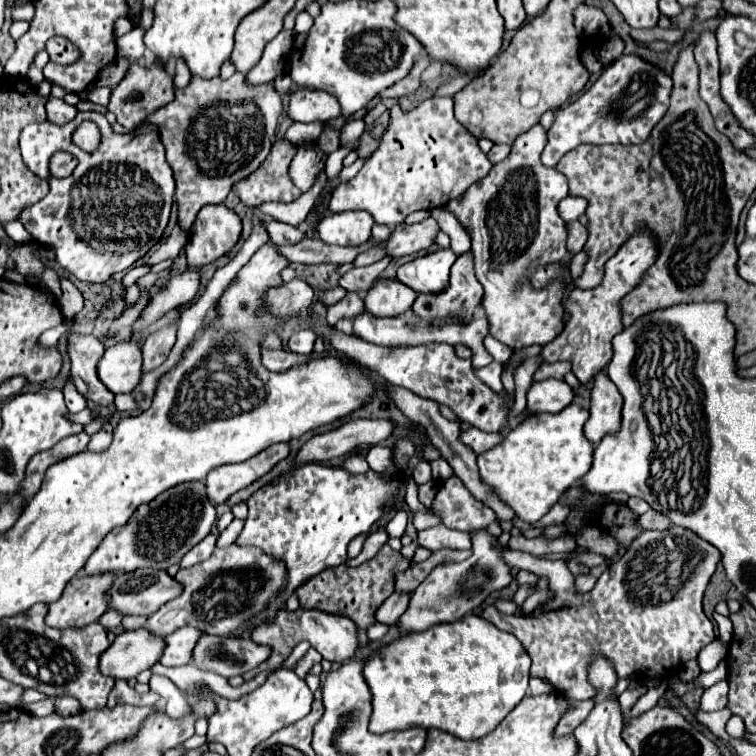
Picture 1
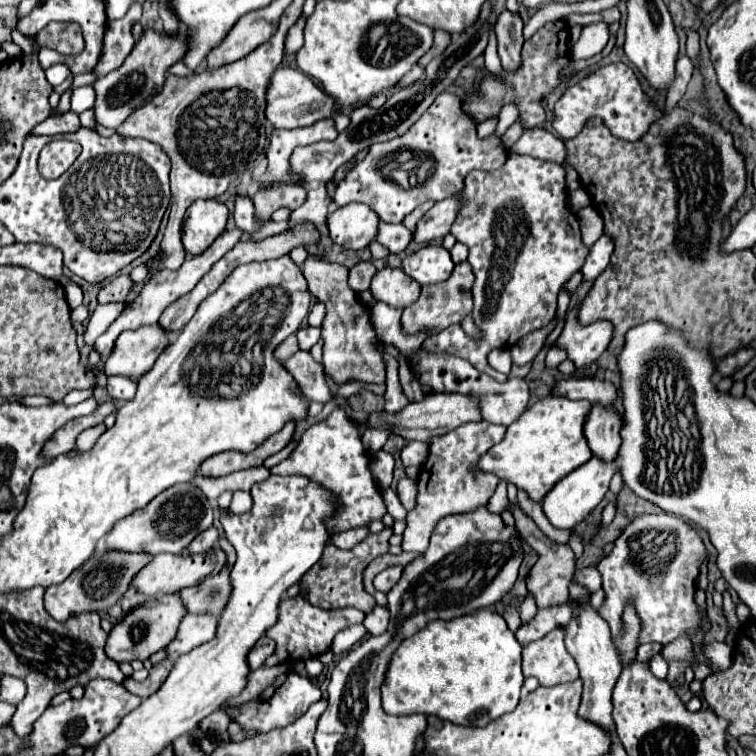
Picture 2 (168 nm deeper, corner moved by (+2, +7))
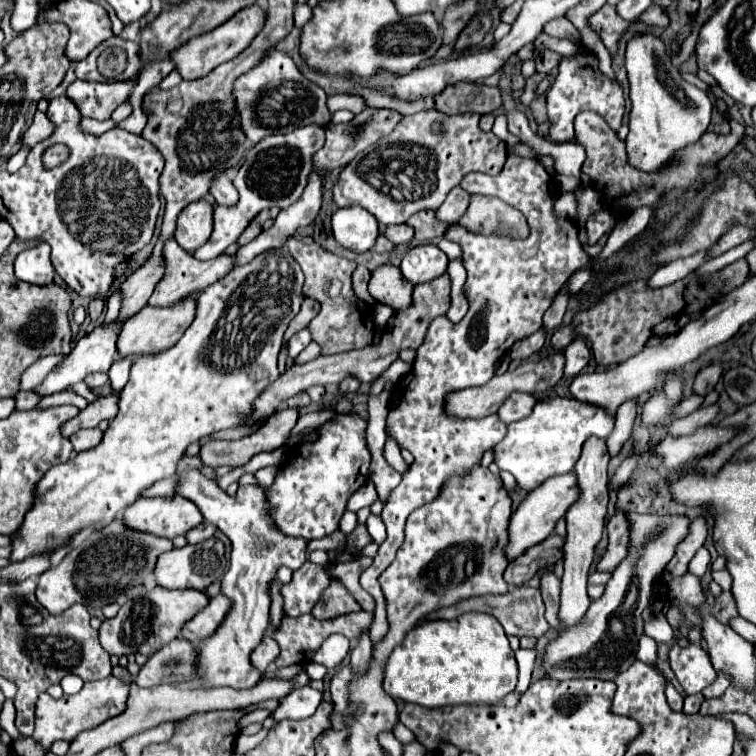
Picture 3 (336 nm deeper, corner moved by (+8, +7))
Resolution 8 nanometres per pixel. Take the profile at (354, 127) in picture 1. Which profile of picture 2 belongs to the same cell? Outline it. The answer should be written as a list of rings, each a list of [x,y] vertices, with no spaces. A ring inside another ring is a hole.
[[[414,65],[412,70],[408,72],[396,85],[396,87],[406,87],[410,85],[410,83],[414,83],[414,81],[419,80],[424,74],[424,69],[419,65]]]

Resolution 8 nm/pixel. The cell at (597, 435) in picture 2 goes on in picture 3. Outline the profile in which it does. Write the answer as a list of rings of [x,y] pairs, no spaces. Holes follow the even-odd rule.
[[[590,437],[584,447],[582,455],[574,467],[576,473],[576,485],[580,489],[580,497],[576,503],[570,505],[566,513],[566,523],[568,523],[568,533],[566,533],[566,543],[564,543],[564,577],[562,577],[562,605],[560,605],[560,619],[562,619],[562,629],[576,625],[584,613],[590,607],[590,597],[586,593],[588,587],[588,569],[594,557],[594,547],[602,537],[604,531],[604,517],[606,517],[606,505],[608,505],[608,451],[606,443],[602,439]]]

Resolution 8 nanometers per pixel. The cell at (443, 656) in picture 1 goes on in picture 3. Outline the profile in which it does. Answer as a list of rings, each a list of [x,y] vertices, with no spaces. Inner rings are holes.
[[[466,613],[452,621],[422,621],[410,629],[386,661],[384,691],[428,709],[460,703],[494,705],[514,691],[516,677],[518,665],[502,625],[486,613]]]

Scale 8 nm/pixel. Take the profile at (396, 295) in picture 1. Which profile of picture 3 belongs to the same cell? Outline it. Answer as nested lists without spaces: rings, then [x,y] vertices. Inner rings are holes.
[[[380,265],[372,273],[368,285],[370,295],[394,311],[406,309],[412,303],[412,289],[414,285],[402,277],[402,271],[396,265]]]

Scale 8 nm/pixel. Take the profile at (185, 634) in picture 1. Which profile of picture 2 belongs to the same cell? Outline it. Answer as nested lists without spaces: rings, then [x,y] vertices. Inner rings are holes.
[[[186,615],[180,623],[176,639],[166,647],[166,653],[184,655],[196,645],[210,641],[216,633],[216,623],[218,619],[212,615]]]

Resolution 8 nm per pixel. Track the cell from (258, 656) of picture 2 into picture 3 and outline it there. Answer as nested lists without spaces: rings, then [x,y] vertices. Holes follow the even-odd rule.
[[[264,637],[262,639],[262,643],[252,651],[252,655],[250,655],[250,661],[252,661],[252,665],[256,667],[256,669],[260,669],[260,671],[264,671],[276,657],[278,657],[278,653],[280,653],[280,647],[278,647],[278,643],[272,639],[272,637]]]

